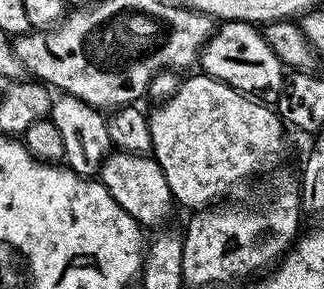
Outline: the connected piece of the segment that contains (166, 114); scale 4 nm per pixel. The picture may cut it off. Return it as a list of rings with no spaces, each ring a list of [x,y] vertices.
[[[197,74],[198,76],[190,76],[181,81],[176,90],[176,94],[172,94],[172,98],[161,101],[157,105],[155,112],[149,113],[150,118],[150,133],[152,134],[152,156],[158,161],[160,169],[164,172],[168,186],[171,187],[173,199],[183,204],[189,210],[202,210],[207,206],[214,206],[219,203],[241,180],[249,178],[253,172],[266,172],[278,159],[282,156],[282,128],[284,129],[283,121],[280,119],[277,111],[273,112],[270,108],[265,108],[262,104],[257,104],[257,99],[251,98],[245,92],[238,92],[232,86],[228,86],[224,82],[220,82],[216,78],[205,74]]]

